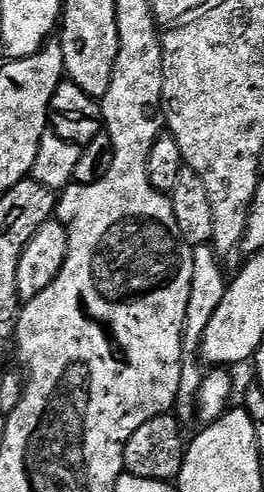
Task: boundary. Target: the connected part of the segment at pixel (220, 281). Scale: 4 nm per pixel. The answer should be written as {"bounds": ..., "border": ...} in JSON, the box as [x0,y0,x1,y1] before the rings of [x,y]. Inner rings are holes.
{"bounds":[174,244,228,423],"border":[[[211,244],[195,246],[192,258],[194,259],[194,279],[190,283],[190,303],[186,307],[186,319],[184,320],[184,366],[182,367],[180,390],[174,406],[175,416],[184,423],[194,417],[196,396],[200,394],[200,385],[204,382],[205,370],[200,369],[201,362],[198,360],[200,345],[204,342],[204,332],[210,324],[211,317],[214,316],[214,311],[218,311],[218,303],[222,303],[228,290],[228,281],[226,276],[224,277],[223,267],[220,266],[223,265],[221,258],[216,256],[216,251]]]}

